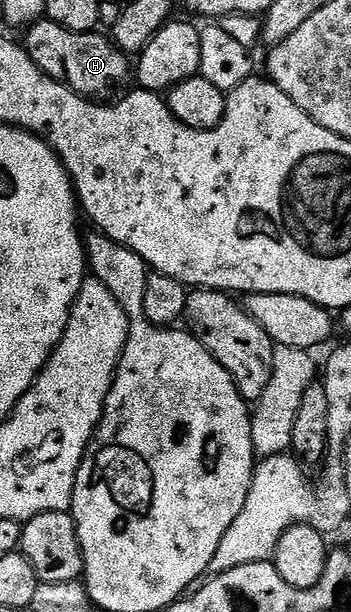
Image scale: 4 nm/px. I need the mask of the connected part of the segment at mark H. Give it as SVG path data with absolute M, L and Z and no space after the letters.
M42 18L26 28L25 49L29 57L44 73L72 87L84 97L107 97L114 87L129 79L129 59L106 34L80 33L57 25L49 18Z

